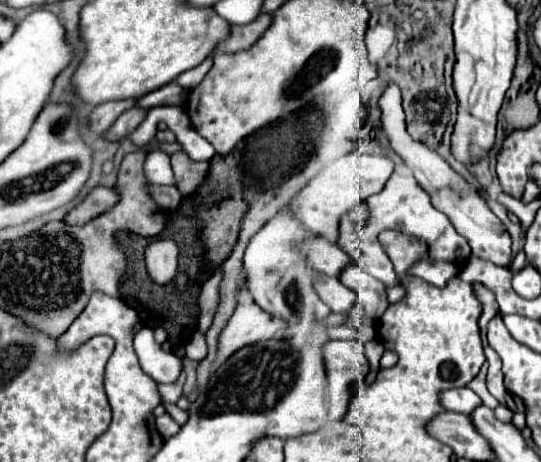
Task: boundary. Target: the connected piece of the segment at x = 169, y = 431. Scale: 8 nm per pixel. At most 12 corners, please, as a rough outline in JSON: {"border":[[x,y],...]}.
{"border":[[171,415],[157,419],[157,431],[163,439],[173,437],[181,427]]}

